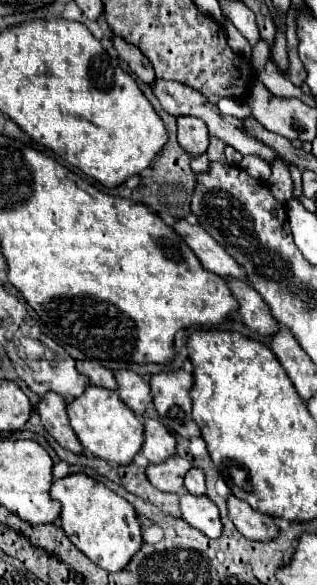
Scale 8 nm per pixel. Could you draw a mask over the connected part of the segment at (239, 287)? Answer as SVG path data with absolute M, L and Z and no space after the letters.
M227 279L227 285L239 301L239 315L251 331L257 331L259 335L275 335L281 329L267 303L263 303L263 297L251 285L237 279Z

